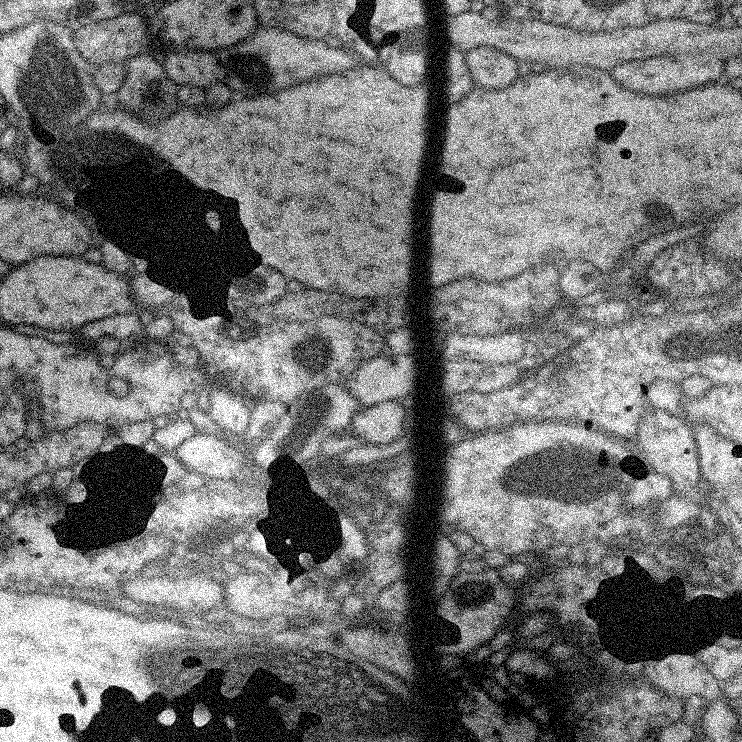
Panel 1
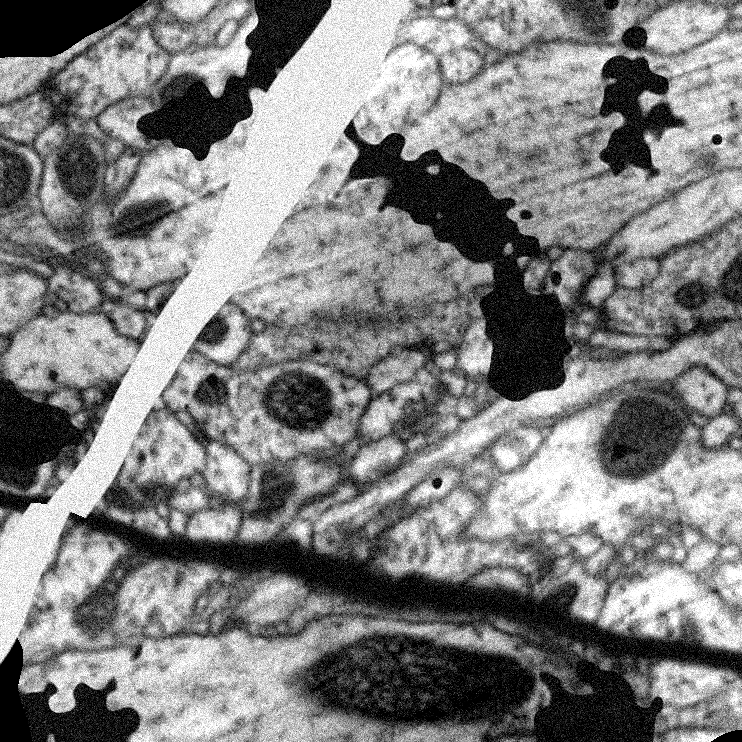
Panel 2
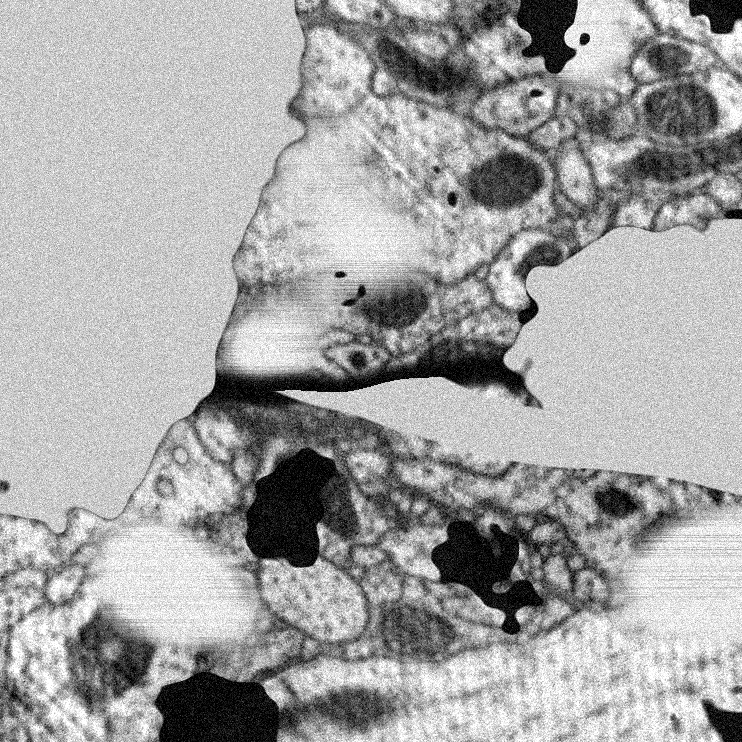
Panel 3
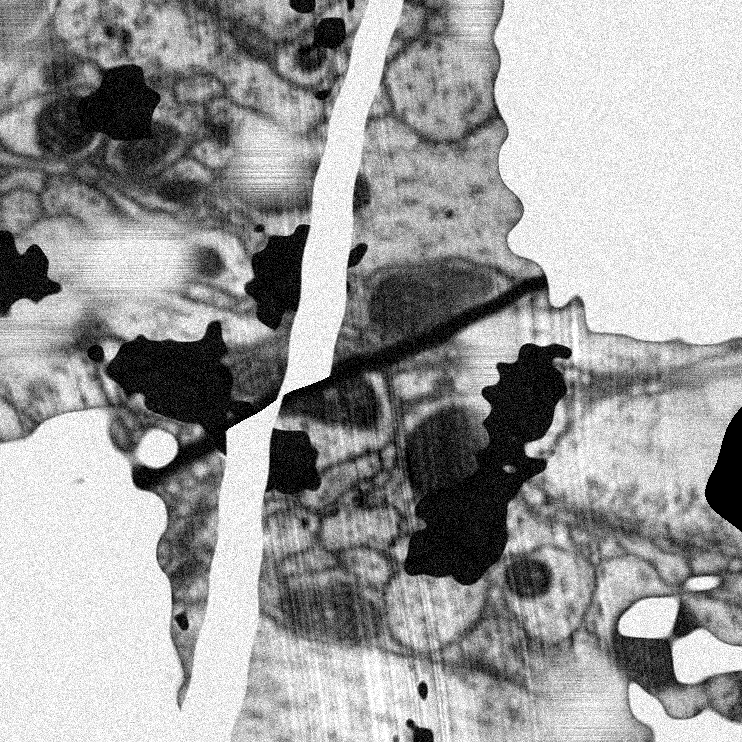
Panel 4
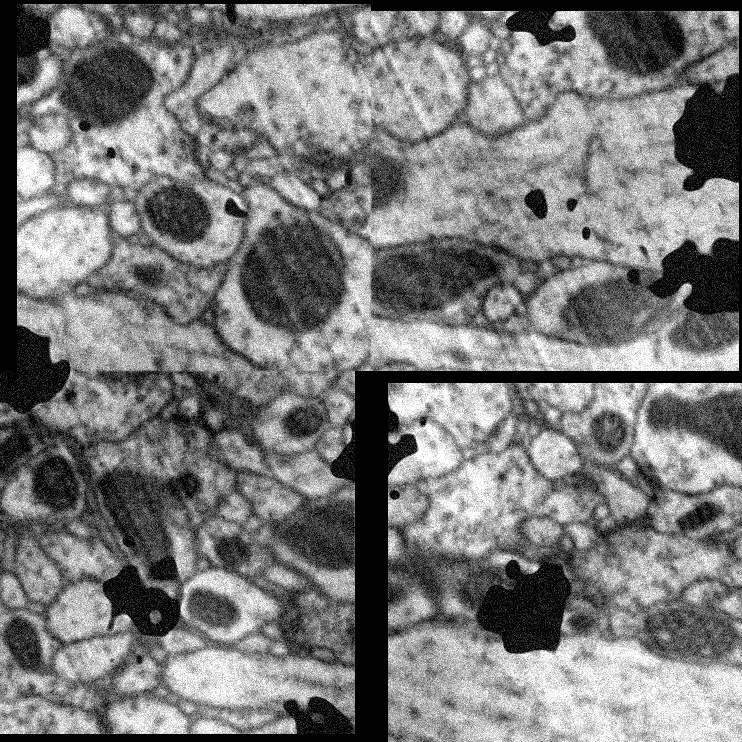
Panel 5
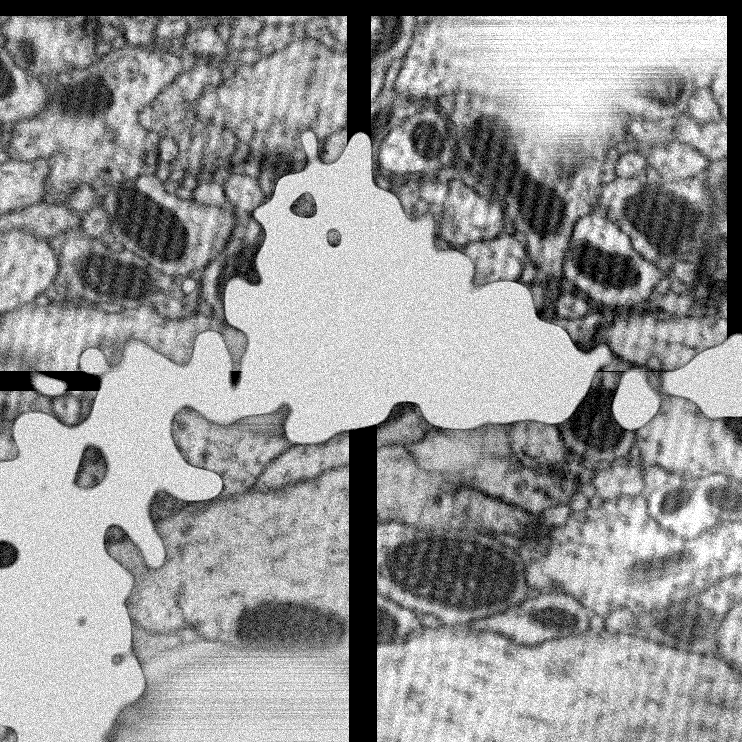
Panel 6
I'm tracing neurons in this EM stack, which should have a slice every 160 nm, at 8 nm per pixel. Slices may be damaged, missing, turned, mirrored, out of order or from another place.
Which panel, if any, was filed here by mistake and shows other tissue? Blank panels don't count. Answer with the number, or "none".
none

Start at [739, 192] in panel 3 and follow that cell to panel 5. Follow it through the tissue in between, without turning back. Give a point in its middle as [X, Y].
[41, 580]

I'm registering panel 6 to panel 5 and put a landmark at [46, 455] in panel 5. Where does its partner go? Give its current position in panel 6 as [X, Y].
[419, 109]

